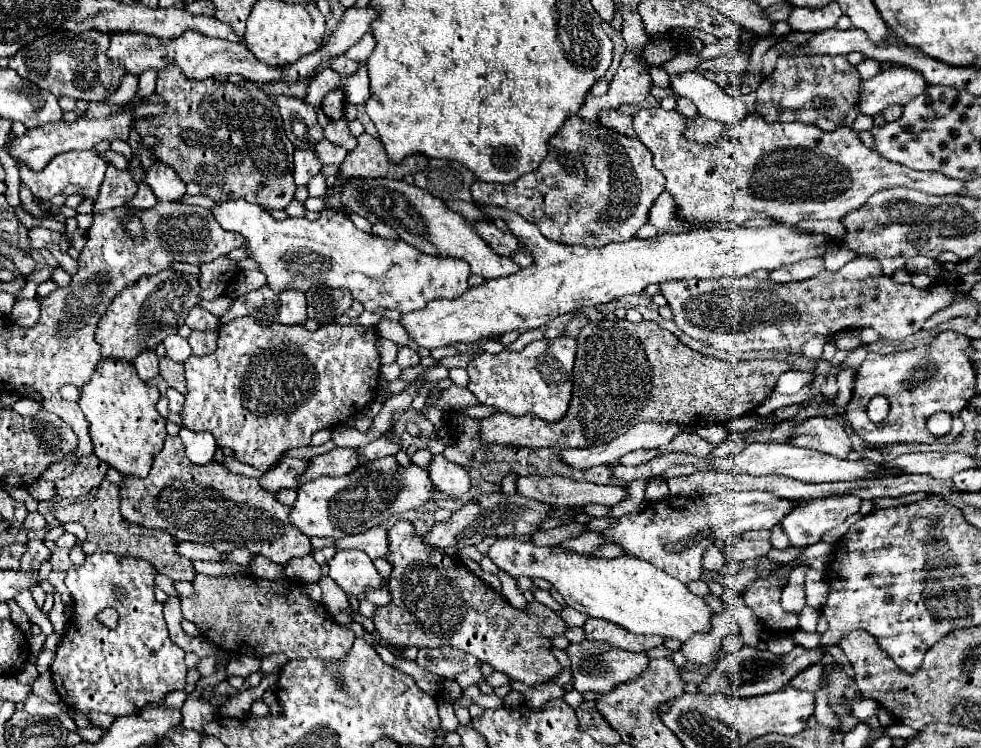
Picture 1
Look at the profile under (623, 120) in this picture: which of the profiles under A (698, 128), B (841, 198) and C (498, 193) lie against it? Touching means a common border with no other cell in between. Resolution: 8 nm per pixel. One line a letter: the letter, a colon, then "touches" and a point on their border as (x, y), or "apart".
A: apart
B: touches (633, 127)
C: touches (615, 131)

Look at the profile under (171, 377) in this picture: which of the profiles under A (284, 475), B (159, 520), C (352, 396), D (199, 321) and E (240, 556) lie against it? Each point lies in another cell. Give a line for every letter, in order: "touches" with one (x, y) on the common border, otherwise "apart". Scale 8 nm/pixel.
A: apart
B: apart
C: touches (185, 379)
D: apart
E: apart

